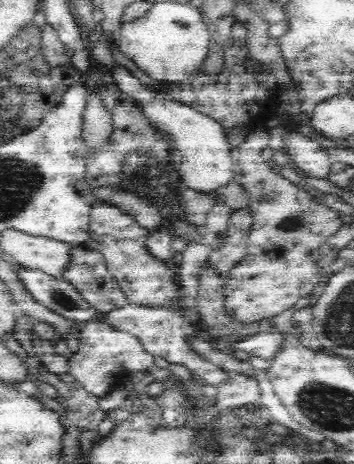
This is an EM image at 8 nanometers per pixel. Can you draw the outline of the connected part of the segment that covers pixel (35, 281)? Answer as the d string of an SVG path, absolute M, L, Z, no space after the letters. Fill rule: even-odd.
M18 267L18 273L26 288L38 302L54 309L67 319L86 324L99 317L96 309L82 298L70 284L58 280L58 276L46 275L42 271L26 271Z

